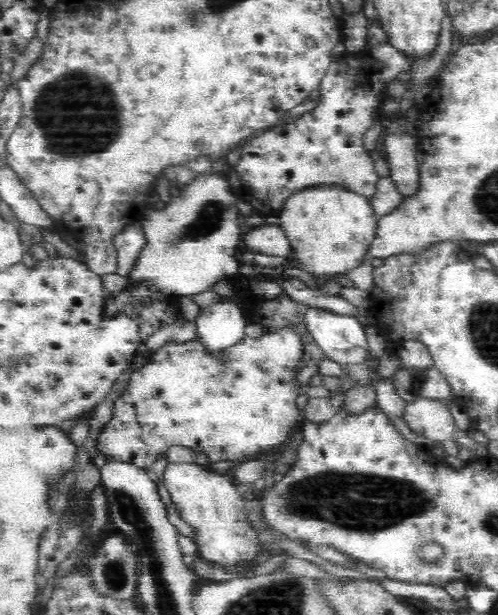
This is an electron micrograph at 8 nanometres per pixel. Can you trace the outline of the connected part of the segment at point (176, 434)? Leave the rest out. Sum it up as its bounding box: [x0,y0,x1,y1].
[93,323,305,470]

